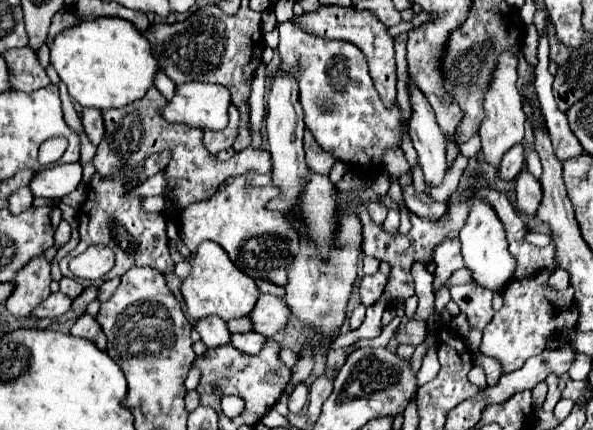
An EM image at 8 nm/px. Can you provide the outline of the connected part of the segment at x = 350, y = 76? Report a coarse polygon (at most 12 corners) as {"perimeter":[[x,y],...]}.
{"perimeter":[[278,32],[304,122],[340,162],[382,168],[408,120],[360,48]]}

